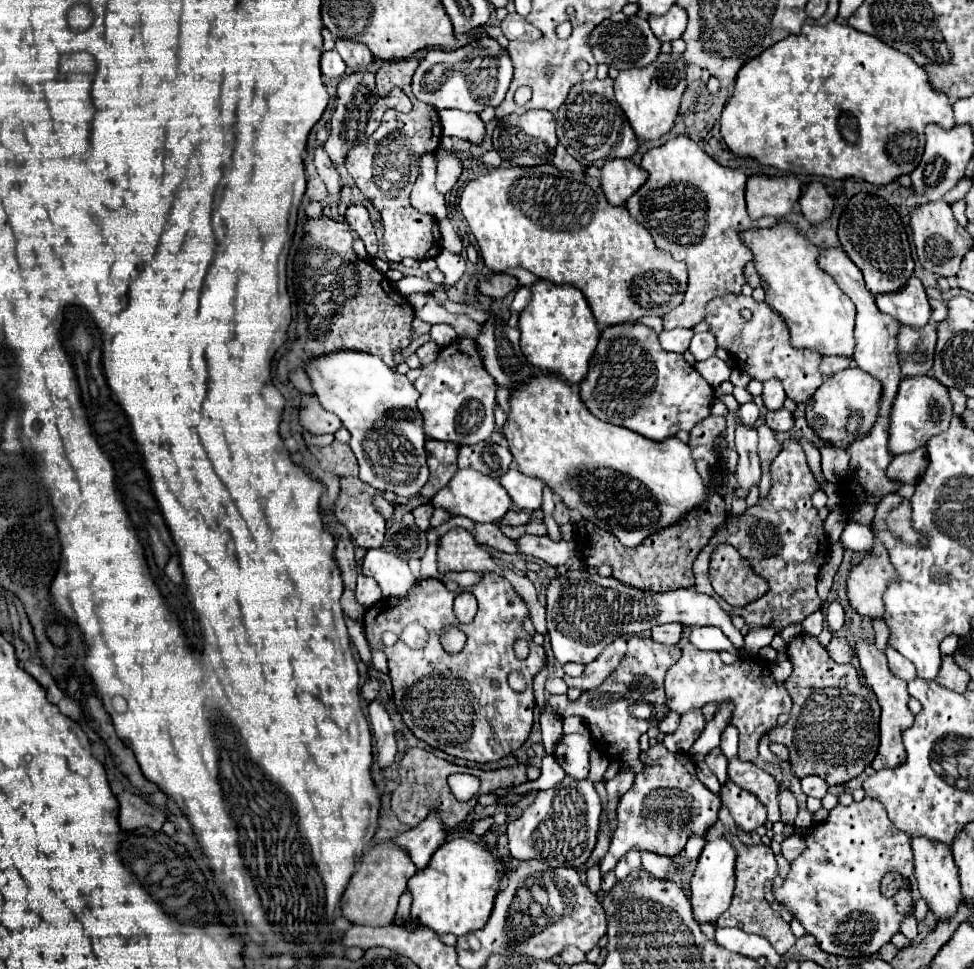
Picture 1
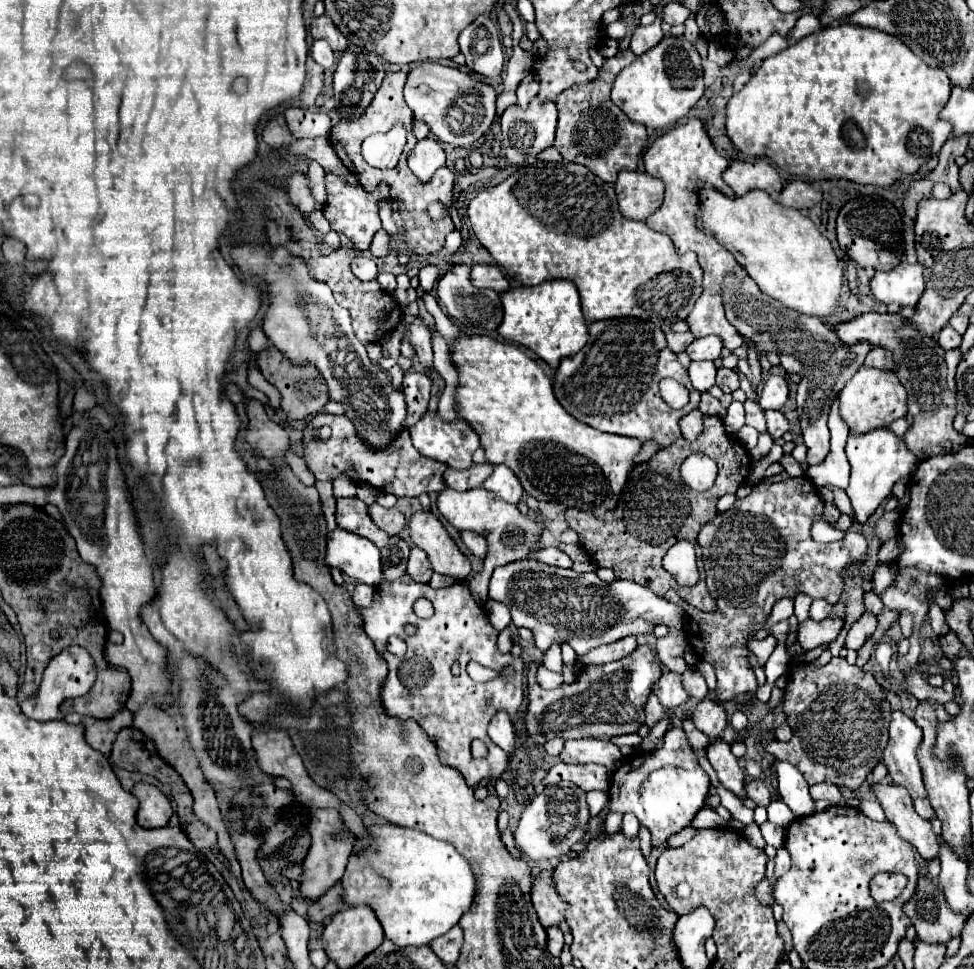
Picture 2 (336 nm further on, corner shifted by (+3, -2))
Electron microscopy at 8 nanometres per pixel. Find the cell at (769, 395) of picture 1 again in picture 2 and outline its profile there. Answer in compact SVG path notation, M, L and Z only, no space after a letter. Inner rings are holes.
M771 374L763 384L759 406L763 410L779 410L787 402L787 396L789 396L789 388L785 378L781 374Z

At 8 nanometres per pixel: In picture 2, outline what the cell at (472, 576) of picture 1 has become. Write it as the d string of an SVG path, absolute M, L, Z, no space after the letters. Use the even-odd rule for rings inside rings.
M489 600L489 602L485 604L485 612L487 612L487 616L489 616L491 626L495 626L495 630L501 632L501 630L505 630L505 628L511 624L511 616L507 614L507 608L503 608L501 604L497 604L497 606L491 606L491 604L497 604L497 602Z

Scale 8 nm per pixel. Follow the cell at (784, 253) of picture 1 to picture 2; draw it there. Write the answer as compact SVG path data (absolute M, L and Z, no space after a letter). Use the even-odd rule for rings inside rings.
M703 184L699 186L699 206L697 226L735 256L763 294L801 314L819 318L835 314L843 268L829 240L815 228L811 218L795 208L781 206L763 190L751 190L745 196L725 196Z

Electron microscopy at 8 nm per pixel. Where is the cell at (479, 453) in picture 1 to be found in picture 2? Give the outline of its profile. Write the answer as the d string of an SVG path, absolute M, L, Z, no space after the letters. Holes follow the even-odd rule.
M477 464L477 466L471 466L467 470L451 470L447 468L445 470L445 486L453 488L453 490L459 490L459 492L465 492L469 488L479 488L491 474L491 464Z

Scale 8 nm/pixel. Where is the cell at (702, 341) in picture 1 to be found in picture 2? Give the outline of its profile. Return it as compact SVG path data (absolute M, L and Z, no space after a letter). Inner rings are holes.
M705 336L705 338L693 340L685 352L689 354L692 361L714 361L721 356L721 350L723 350L723 344L719 336Z

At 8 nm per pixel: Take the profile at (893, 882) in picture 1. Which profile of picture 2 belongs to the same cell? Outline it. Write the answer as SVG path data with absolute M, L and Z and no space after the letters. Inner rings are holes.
M875 874L871 880L871 896L877 902L895 900L905 888L907 878L901 874Z

